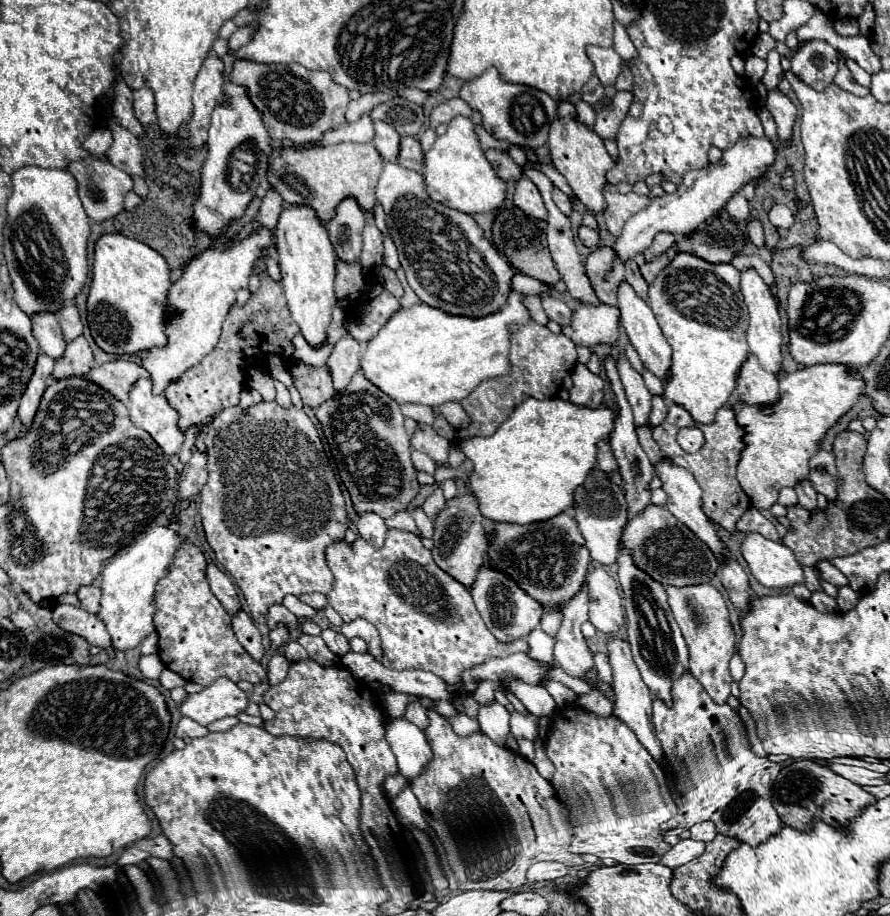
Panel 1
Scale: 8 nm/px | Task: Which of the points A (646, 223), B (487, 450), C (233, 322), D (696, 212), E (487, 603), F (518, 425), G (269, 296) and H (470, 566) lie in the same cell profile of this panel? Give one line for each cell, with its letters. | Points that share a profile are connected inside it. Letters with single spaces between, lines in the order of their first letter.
A D
B F
C G
E
H

